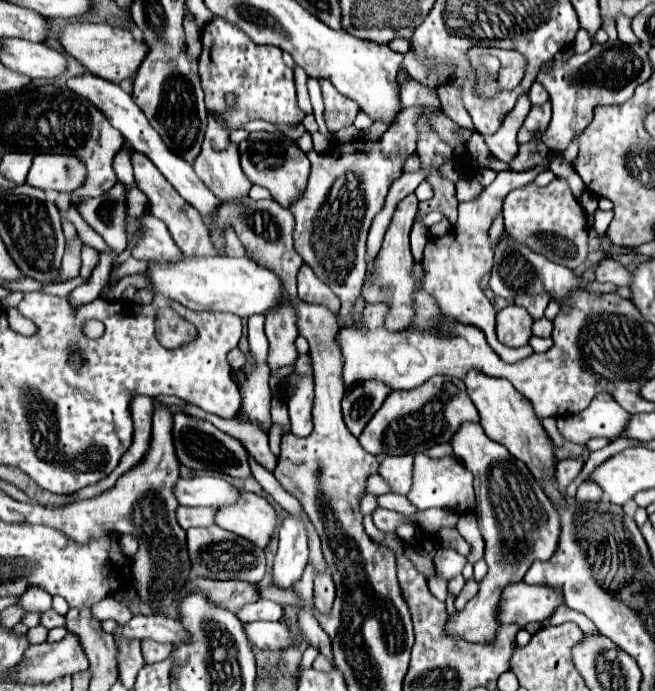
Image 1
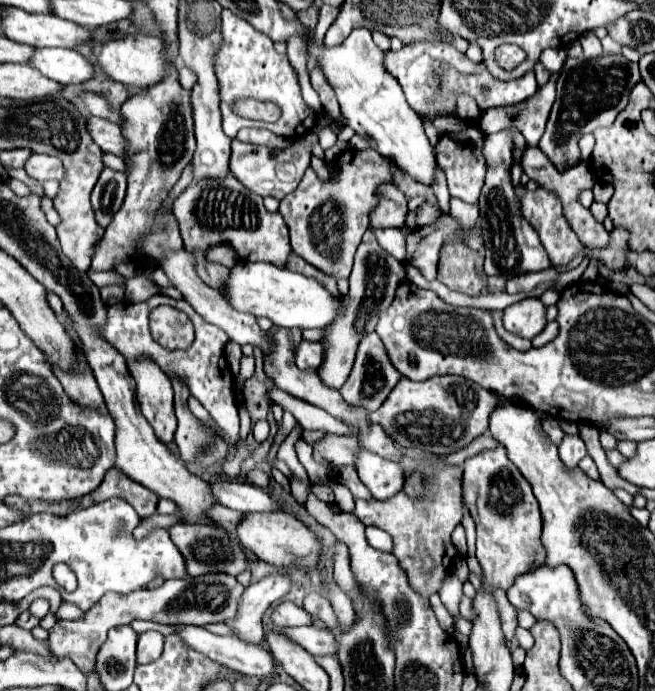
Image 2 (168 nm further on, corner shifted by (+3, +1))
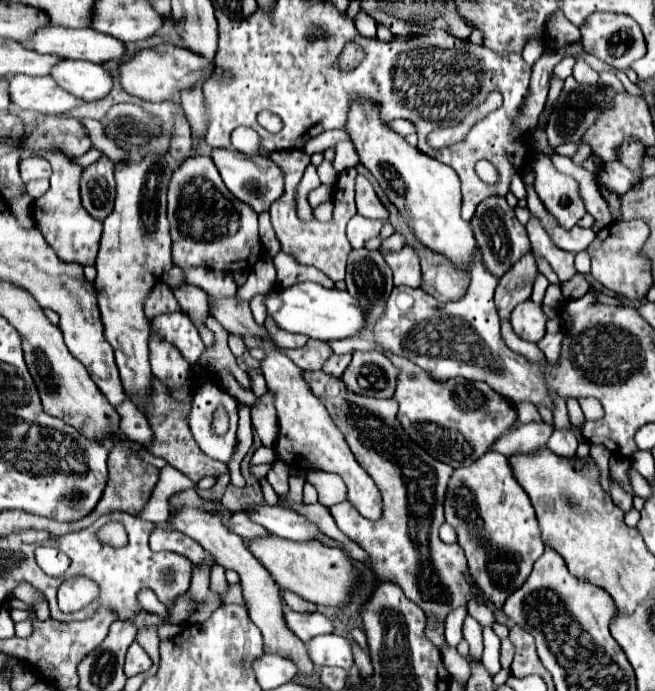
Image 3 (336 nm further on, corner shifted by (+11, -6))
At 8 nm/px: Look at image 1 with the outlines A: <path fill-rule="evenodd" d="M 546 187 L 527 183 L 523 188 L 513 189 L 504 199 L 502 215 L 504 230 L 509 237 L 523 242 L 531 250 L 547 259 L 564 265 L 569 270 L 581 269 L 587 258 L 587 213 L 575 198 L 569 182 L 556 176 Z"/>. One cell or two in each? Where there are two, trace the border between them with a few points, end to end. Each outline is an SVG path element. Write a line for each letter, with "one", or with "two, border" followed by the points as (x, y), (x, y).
A: one

